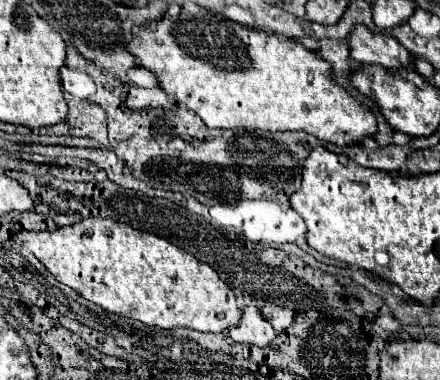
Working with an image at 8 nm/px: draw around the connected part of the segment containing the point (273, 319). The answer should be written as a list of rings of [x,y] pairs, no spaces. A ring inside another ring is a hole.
[[[265,306],[263,316],[265,320],[271,322],[275,332],[283,332],[295,322],[295,312],[289,308],[279,308],[279,306]]]

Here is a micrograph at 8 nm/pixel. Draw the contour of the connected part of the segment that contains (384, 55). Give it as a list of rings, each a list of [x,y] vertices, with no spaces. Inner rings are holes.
[[[355,24],[347,36],[349,58],[357,64],[379,64],[387,70],[407,68],[411,54],[385,32],[373,32],[365,24]]]

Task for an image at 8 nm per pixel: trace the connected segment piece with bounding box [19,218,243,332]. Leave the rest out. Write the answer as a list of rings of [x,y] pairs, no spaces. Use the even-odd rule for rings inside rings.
[[[87,218],[73,226],[57,228],[55,232],[19,232],[19,238],[61,284],[73,288],[85,300],[99,304],[109,314],[133,318],[152,328],[193,328],[199,332],[225,332],[241,320],[243,310],[237,306],[233,290],[209,264],[199,262],[189,252],[155,234],[135,230],[129,224],[111,218]]]

